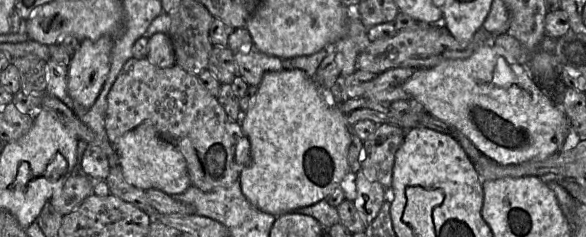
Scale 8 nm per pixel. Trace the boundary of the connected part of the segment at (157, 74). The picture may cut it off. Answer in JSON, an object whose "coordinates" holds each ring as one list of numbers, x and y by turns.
{"coordinates":[[132,57,127,60,108,93,104,121,106,134,111,144,141,123,151,123,159,135,185,158,191,186,204,192,229,187,238,181,239,174,245,167,235,160,237,143,244,135,240,122,228,117,217,98,202,86,197,76,177,65,159,68,147,58]]}

